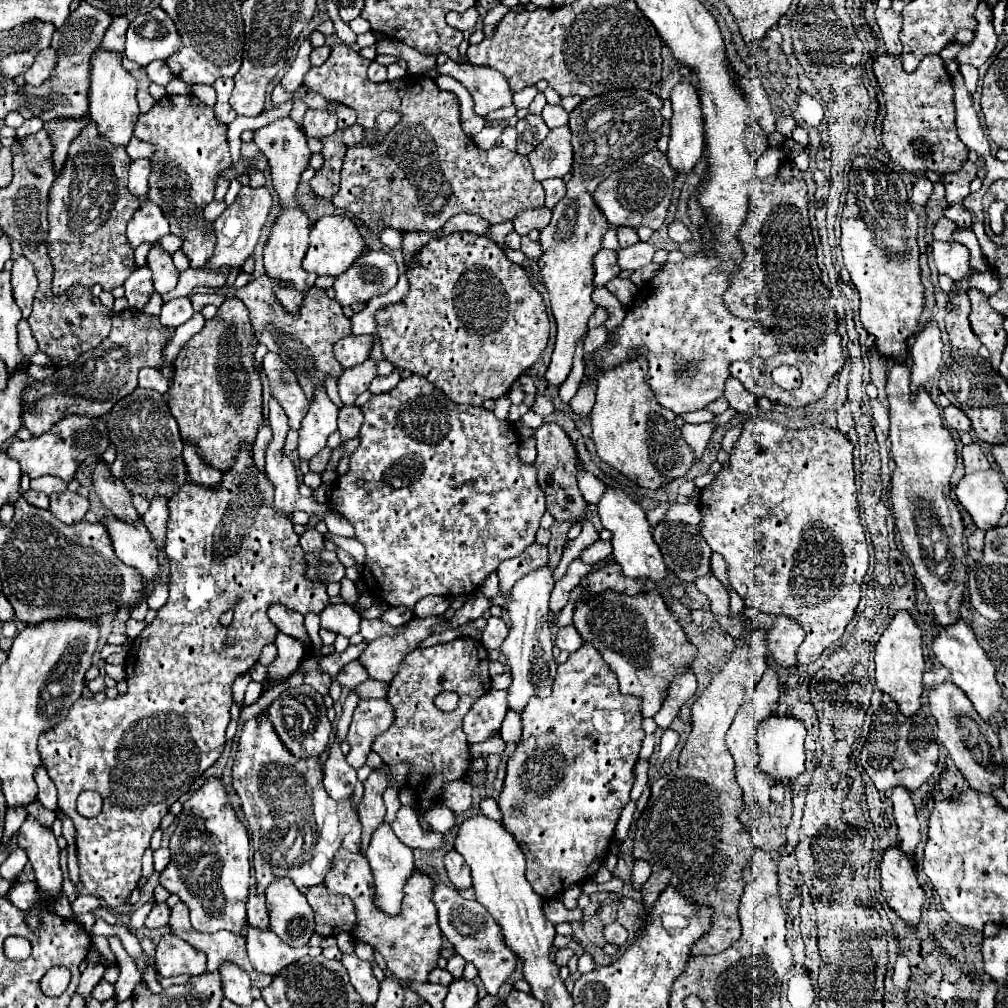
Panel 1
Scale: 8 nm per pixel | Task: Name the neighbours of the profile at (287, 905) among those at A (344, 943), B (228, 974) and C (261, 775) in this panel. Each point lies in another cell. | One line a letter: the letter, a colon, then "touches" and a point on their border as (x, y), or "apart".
A: apart
B: apart
C: touches (287, 878)

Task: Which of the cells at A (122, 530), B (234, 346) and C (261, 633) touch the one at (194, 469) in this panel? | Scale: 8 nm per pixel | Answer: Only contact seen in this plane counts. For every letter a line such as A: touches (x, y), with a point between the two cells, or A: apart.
A: apart
B: touches (203, 459)
C: touches (206, 485)

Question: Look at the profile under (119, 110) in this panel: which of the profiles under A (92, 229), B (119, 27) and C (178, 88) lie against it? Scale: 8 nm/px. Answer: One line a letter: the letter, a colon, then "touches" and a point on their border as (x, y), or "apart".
A: touches (104, 138)
B: touches (109, 49)
C: apart

